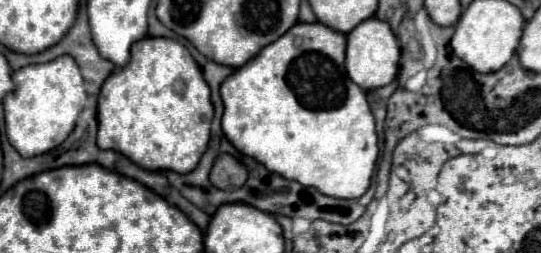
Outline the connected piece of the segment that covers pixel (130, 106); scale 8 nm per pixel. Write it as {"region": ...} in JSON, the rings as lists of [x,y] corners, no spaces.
{"region":[[[145,37],[131,47],[131,61],[103,83],[97,119],[101,149],[119,151],[149,171],[189,173],[209,145],[211,89],[185,45],[165,37]]]}

